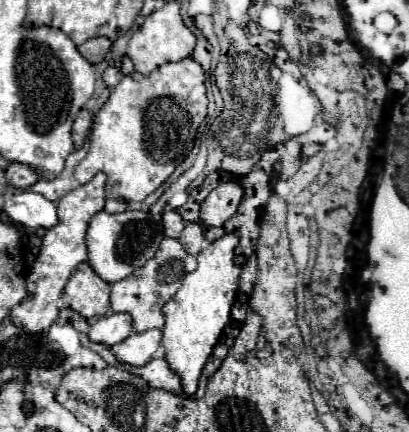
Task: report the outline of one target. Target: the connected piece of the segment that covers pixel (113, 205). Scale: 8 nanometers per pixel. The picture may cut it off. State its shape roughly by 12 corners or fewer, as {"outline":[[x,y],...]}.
{"outline":[[110,198],[104,206],[106,212],[124,212],[132,208],[130,200]]}

